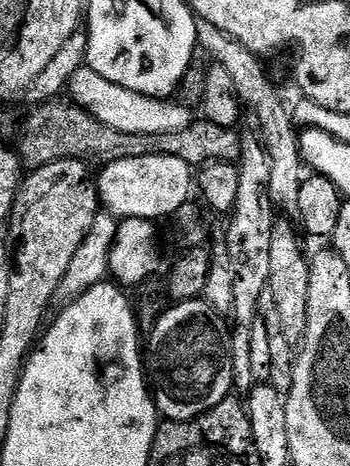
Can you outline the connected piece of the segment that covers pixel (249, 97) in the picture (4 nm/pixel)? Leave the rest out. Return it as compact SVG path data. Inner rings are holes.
M198 19L197 25L198 47L206 50L214 63L224 65L224 69L228 69L228 74L236 84L239 99L248 108L249 114L250 111L254 114L254 119L258 122L256 131L271 161L271 201L275 205L297 204L300 185L308 177L308 168L302 162L302 150L298 144L299 132L296 130L291 108L289 106L286 108L285 101L278 96L277 89L270 84L270 79L262 68L263 60L259 56L254 55L244 45L240 45L240 41L216 29L216 25L203 19Z

